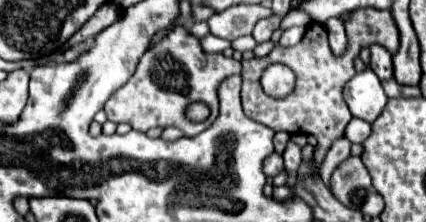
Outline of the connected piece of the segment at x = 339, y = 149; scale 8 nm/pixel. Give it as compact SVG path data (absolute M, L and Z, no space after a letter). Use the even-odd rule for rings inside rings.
M340 138L340 140L336 140L336 142L332 144L332 148L328 150L328 156L326 156L326 160L324 160L324 166L322 166L322 182L324 182L324 184L330 182L330 176L332 176L334 168L336 168L342 160L346 160L346 158L350 156L350 146L352 146L352 144L350 144L346 138Z

